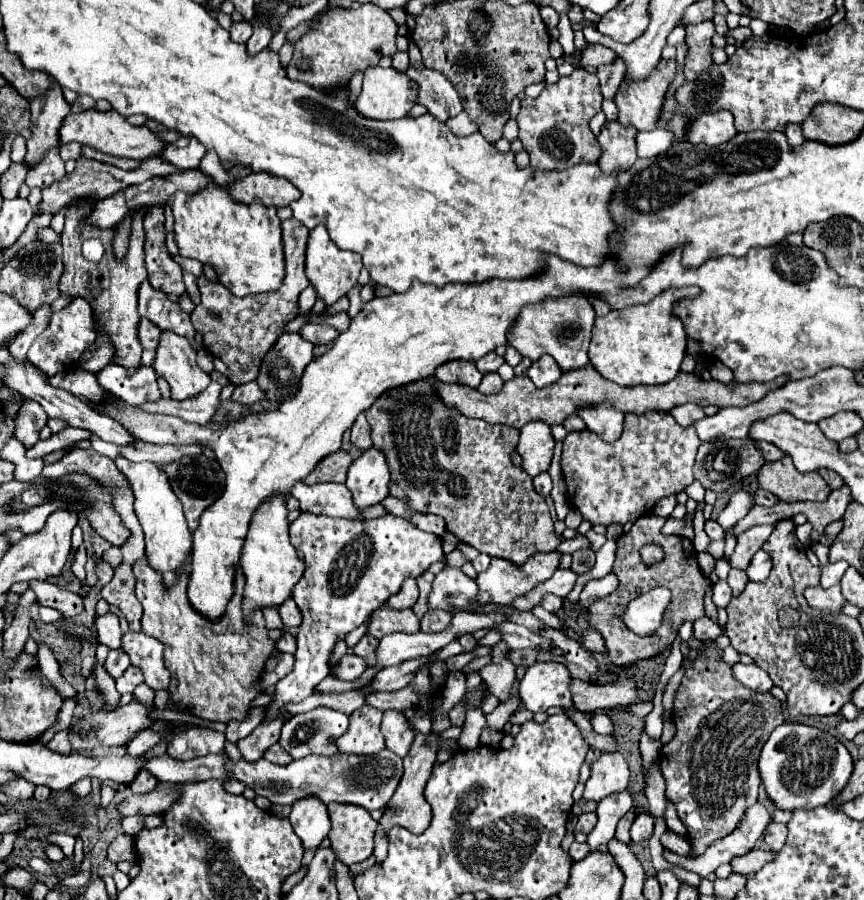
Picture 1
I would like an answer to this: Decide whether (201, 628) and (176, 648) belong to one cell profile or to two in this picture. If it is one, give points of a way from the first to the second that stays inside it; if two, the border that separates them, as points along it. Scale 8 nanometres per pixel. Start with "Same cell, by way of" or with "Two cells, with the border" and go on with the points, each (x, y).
Same cell, by way of (188, 635)

